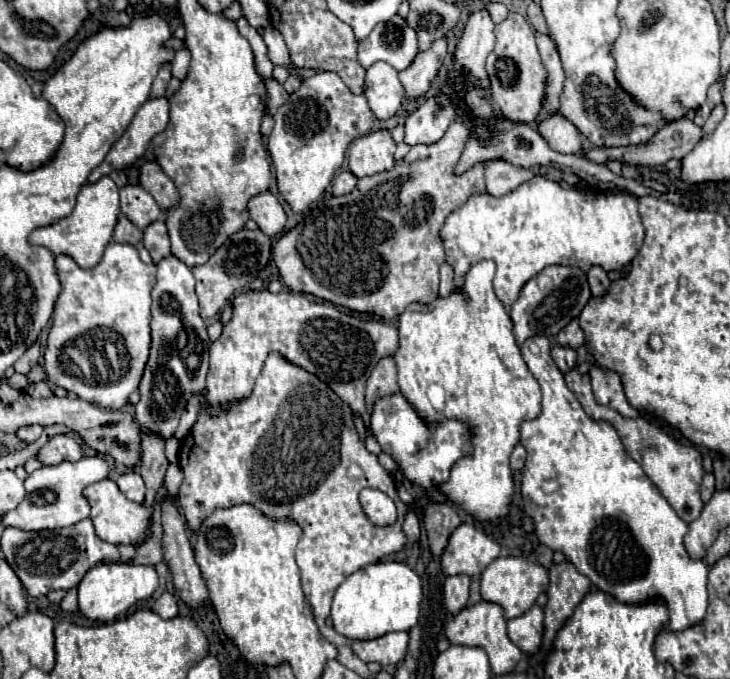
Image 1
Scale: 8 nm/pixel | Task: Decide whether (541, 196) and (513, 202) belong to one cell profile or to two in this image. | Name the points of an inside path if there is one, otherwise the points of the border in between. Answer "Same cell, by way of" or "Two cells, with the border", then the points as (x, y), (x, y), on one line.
Same cell, by way of (538, 195)

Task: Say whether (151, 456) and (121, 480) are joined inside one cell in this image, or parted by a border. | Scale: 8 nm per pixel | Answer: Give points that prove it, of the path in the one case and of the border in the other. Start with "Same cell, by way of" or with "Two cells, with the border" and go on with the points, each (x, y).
Two cells, with the border (136, 469), (137, 472), (140, 472), (140, 475), (142, 475), (144, 481), (146, 482), (145, 502)

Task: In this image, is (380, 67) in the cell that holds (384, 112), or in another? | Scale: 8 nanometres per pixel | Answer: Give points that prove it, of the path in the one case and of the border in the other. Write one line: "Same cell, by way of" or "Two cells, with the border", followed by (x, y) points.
Same cell, by way of (391, 85)

